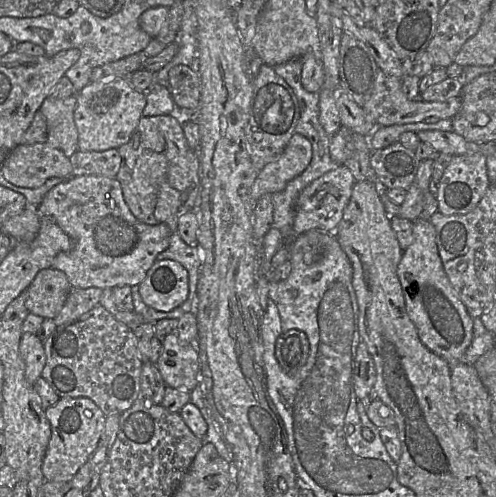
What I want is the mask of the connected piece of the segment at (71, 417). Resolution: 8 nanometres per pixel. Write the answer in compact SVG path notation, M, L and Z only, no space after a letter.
M87 397L60 398L56 405L45 410L51 426L51 437L42 463L45 481L71 479L95 451L105 428L106 416Z

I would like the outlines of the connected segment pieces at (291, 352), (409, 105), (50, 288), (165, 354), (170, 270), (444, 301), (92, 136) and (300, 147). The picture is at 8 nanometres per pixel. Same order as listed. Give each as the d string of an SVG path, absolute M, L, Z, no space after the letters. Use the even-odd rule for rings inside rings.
M291 329L283 332L276 340L276 359L288 374L296 374L306 364L309 351L309 341L303 331Z
M379 69L373 93L362 107L365 116L379 126L390 126L408 123L418 123L426 118L436 116L440 119L452 119L461 108L460 96L442 102L427 102L423 99L409 99L402 90L402 79L388 75Z
M54 268L41 270L27 288L28 312L43 319L55 319L65 305L71 289L64 272Z
M172 332L162 339L162 345L156 366L165 384L191 392L201 382L200 354L195 344L182 344Z
M174 260L155 261L139 285L139 293L147 306L172 311L188 298L188 271Z
M430 220L413 221L413 241L403 251L397 274L403 290L406 311L415 324L421 342L447 361L450 369L463 361L473 339L473 318L457 296L444 271Z
M105 77L90 82L77 95L74 122L78 130L78 150L105 151L126 144L142 117L146 93L132 87L128 78Z
M295 133L282 154L262 168L252 188L254 201L265 194L275 194L300 175L312 160L312 143L308 138Z

